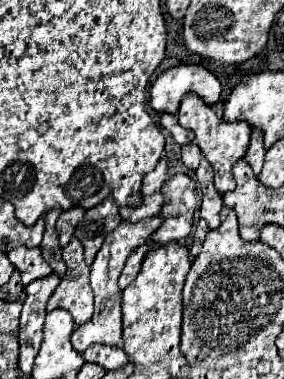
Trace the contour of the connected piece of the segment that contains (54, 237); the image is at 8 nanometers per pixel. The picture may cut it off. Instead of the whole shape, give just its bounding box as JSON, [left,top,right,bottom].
[42,208,66,276]

